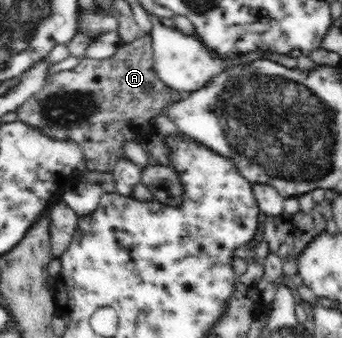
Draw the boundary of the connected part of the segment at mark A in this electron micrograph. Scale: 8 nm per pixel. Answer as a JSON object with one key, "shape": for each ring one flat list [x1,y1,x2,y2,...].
{"shape":[[151,34,140,35,131,43,123,42,114,55,107,59,82,58,71,70,55,73,46,81,38,93,30,96,18,109,17,119,30,127,37,128,52,139,75,141,85,155,89,171,111,172,118,160,125,158,124,141,142,142,149,139,155,131,152,119,163,115,164,109,187,97,187,92,174,90,167,86,155,70]]}

